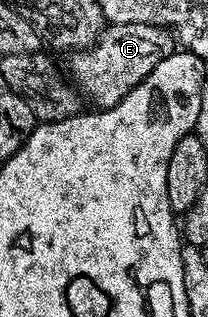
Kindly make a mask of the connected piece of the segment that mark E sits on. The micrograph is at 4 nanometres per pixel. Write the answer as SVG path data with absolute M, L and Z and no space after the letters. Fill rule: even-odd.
M123 23L109 25L98 36L97 44L76 54L73 69L77 72L76 84L93 96L94 106L110 109L118 105L137 85L138 80L147 75L168 53L174 52L175 41L168 28L147 23Z

